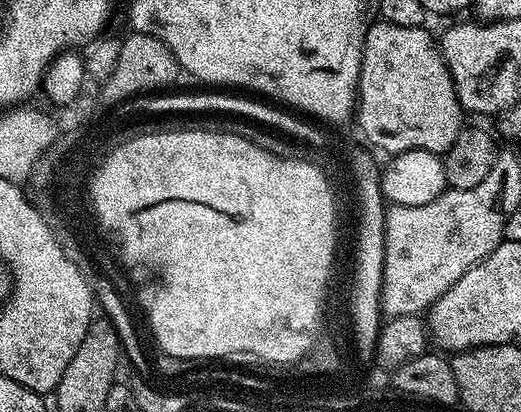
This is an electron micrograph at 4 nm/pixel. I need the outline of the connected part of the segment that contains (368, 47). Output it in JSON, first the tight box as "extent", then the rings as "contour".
{"extent":[358,21,466,156],"contour":[[[376,21],[373,27],[371,24],[364,32],[358,80],[360,127],[374,146],[381,147],[387,153],[422,149],[443,156],[466,123],[466,112],[458,101],[452,75],[444,64],[437,40],[431,39],[424,30],[423,26],[407,27]]]}

